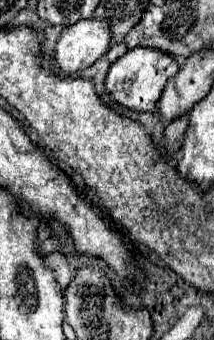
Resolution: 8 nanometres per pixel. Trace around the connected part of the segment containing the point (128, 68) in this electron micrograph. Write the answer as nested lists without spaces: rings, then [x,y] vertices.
[[[133,47],[111,65],[105,87],[117,103],[129,109],[155,111],[167,79],[173,77],[177,71],[179,71],[179,61],[173,59],[173,55],[165,55],[165,51],[153,51],[153,47]]]

